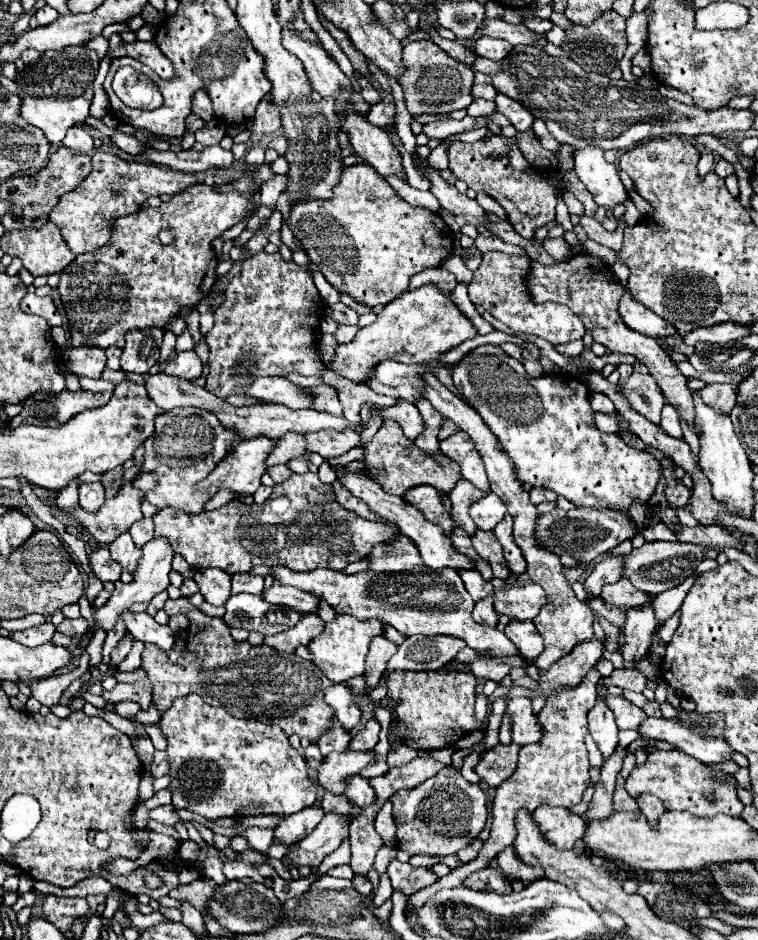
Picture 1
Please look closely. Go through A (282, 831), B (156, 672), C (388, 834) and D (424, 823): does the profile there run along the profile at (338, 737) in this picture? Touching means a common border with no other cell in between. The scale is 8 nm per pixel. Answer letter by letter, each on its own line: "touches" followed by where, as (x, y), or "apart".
A: apart
B: touches (324, 732)
C: apart
D: apart

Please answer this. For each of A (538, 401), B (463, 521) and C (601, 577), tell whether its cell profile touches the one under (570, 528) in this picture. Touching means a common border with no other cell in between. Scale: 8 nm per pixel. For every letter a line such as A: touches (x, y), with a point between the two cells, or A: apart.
A: touches (602, 508)
B: apart
C: touches (597, 559)

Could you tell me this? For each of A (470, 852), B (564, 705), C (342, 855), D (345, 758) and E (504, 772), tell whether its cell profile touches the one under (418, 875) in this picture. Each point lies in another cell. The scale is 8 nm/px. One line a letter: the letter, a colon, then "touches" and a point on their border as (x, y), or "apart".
A: apart
B: touches (424, 887)
C: apart
D: apart
E: apart

